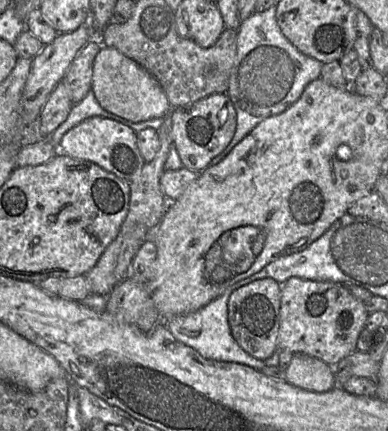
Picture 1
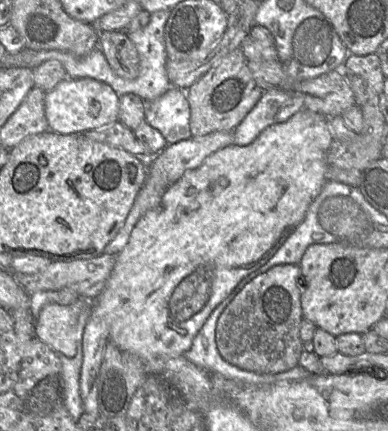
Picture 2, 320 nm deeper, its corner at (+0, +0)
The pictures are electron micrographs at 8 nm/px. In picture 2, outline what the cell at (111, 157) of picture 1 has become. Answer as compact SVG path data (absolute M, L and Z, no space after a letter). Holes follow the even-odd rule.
M66 77L54 89L46 92L44 110L49 130L63 135L81 134L119 121L119 96L103 82Z

